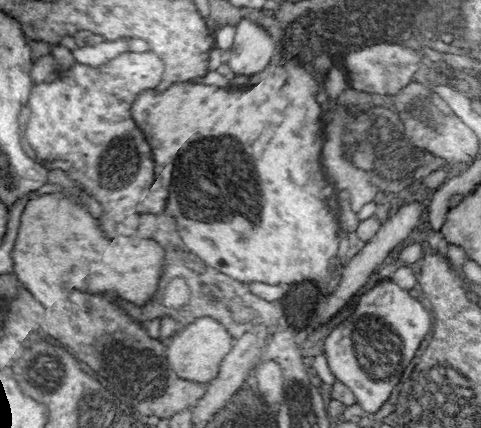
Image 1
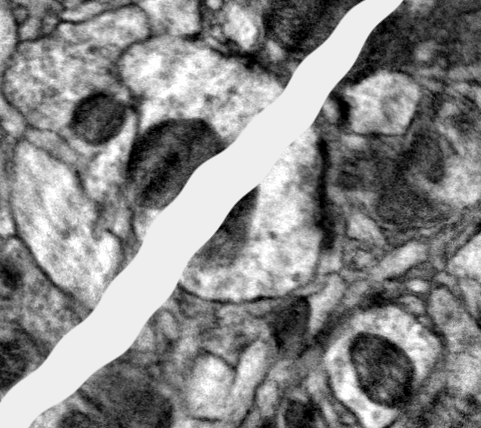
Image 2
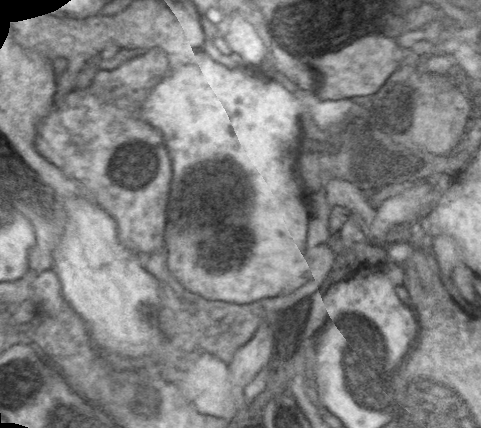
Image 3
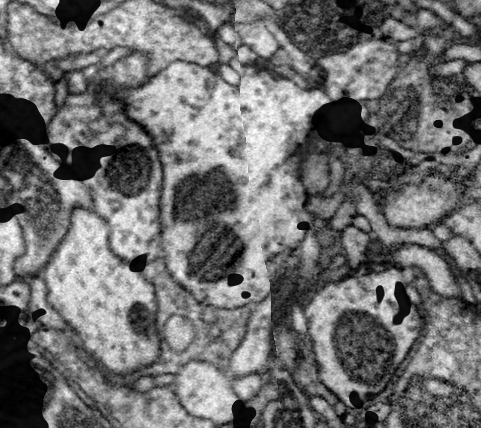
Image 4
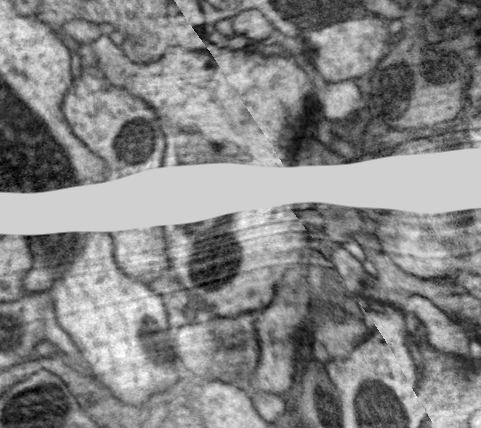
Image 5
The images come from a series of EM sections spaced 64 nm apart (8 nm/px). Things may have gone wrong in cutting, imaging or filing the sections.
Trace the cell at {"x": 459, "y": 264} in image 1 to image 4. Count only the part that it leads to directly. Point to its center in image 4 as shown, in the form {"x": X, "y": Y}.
{"x": 463, "y": 254}

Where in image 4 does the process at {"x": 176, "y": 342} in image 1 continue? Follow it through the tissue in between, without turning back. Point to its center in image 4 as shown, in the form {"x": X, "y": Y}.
{"x": 205, "y": 392}

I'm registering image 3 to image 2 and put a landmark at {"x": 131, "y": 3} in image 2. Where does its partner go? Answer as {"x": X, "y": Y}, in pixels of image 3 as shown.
{"x": 156, "y": 45}

